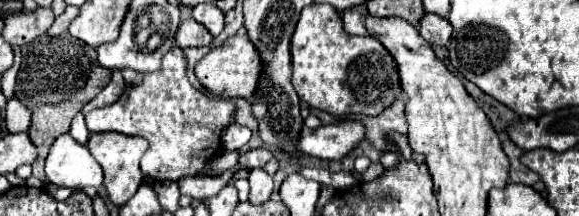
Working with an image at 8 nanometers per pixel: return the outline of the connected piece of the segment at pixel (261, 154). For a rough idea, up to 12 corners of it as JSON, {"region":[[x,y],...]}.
{"region":[[253,149],[239,157],[243,167],[263,167],[271,151]]}

